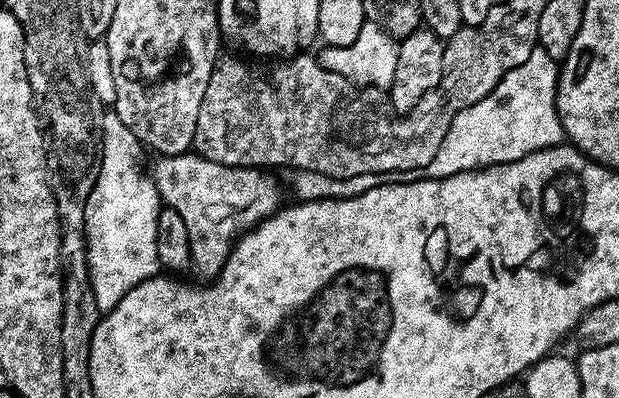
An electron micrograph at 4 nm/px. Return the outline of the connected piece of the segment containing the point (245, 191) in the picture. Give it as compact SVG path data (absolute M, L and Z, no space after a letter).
M194 151L172 157L161 156L156 160L158 161L154 169L151 169L150 176L159 192L161 202L167 208L177 211L185 220L187 237L190 239L191 266L202 276L209 277L208 279L219 276L236 240L274 214L281 206L280 187L272 178L267 177L265 170L214 163L213 160L206 159Z

